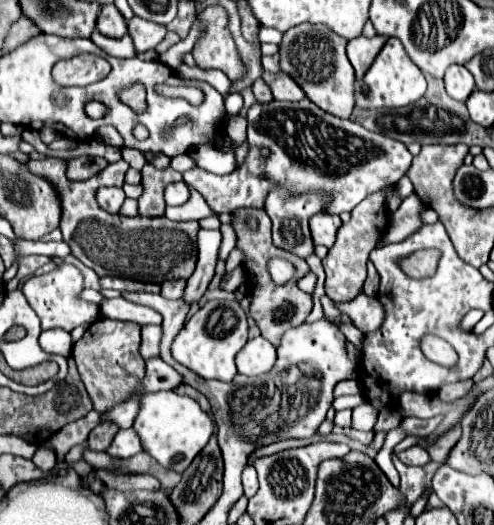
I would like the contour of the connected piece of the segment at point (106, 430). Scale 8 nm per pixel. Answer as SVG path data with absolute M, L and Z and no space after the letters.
M113 421L99 423L99 425L89 433L89 439L87 439L89 449L93 449L93 451L105 451L105 449L111 445L111 441L113 441L113 437L115 437L117 431L119 431L119 427L117 427Z

